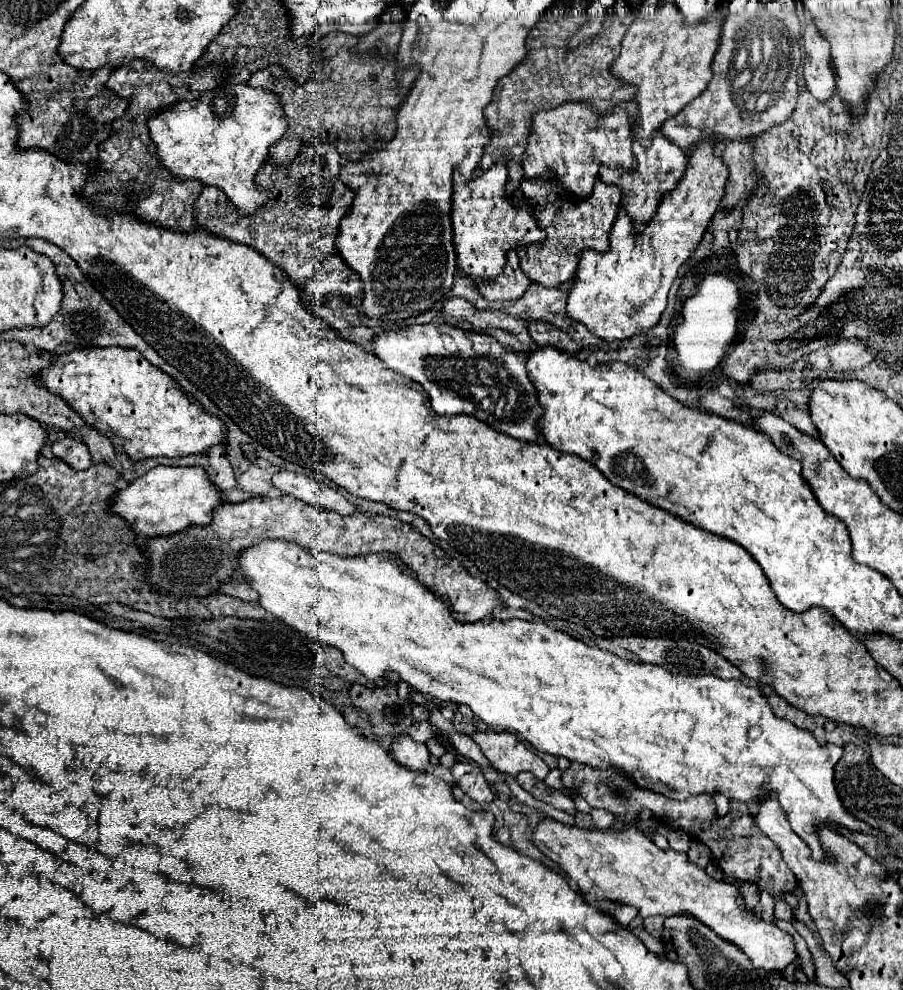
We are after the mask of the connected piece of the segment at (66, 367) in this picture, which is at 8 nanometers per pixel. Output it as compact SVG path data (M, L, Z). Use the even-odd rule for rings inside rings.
M111 346L111 348L81 348L81 350L73 350L73 352L65 352L65 354L59 354L53 362L51 362L51 368L47 368L47 372L43 372L43 384L47 384L47 388L51 388L51 392L55 392L55 396L63 396L67 400L67 404L71 404L71 408L75 408L75 412L81 414L83 422L85 424L91 424L91 428L95 428L97 432L105 432L105 436L109 436L111 444L117 448L121 446L121 452L125 452L131 460L139 462L143 458L151 458L151 456L189 456L189 454L203 454L209 446L213 444L223 444L225 442L225 424L207 414L203 410L203 406L199 406L199 402L183 392L175 380L171 376L167 376L163 370L155 368L153 364L149 364L137 350L125 350L125 348L117 348L117 346Z

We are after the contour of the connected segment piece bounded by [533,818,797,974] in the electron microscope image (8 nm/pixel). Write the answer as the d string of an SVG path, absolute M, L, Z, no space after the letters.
M545 818L533 832L535 846L557 862L589 900L611 900L635 906L641 918L647 916L677 916L689 914L707 924L715 934L729 944L735 944L751 964L765 972L783 974L789 964L797 960L795 942L789 932L781 930L747 910L737 886L715 880L699 866L687 860L687 854L675 850L661 850L637 828L621 832L613 830L581 830L577 826L563 826Z

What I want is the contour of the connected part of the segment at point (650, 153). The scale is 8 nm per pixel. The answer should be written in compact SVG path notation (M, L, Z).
M661 132L655 134L653 144L649 148L643 148L637 140L633 142L633 156L637 158L637 170L623 170L623 168L601 168L599 170L599 180L605 184L619 186L623 192L621 206L627 208L627 214L635 220L635 232L643 232L643 224L655 216L655 208L659 206L659 200L663 198L665 192L675 188L685 172L687 166L687 156L683 158L681 148L671 144Z

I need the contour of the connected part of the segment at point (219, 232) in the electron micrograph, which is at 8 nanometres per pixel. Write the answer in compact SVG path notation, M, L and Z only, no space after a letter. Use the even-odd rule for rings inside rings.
M333 144L305 146L289 166L263 164L257 172L257 188L271 192L271 196L253 214L239 216L219 188L205 186L193 204L195 224L213 236L261 252L293 280L307 306L321 308L331 298L355 298L361 294L361 278L351 272L335 250L339 222L353 202L353 192L339 180L339 170L341 156Z

